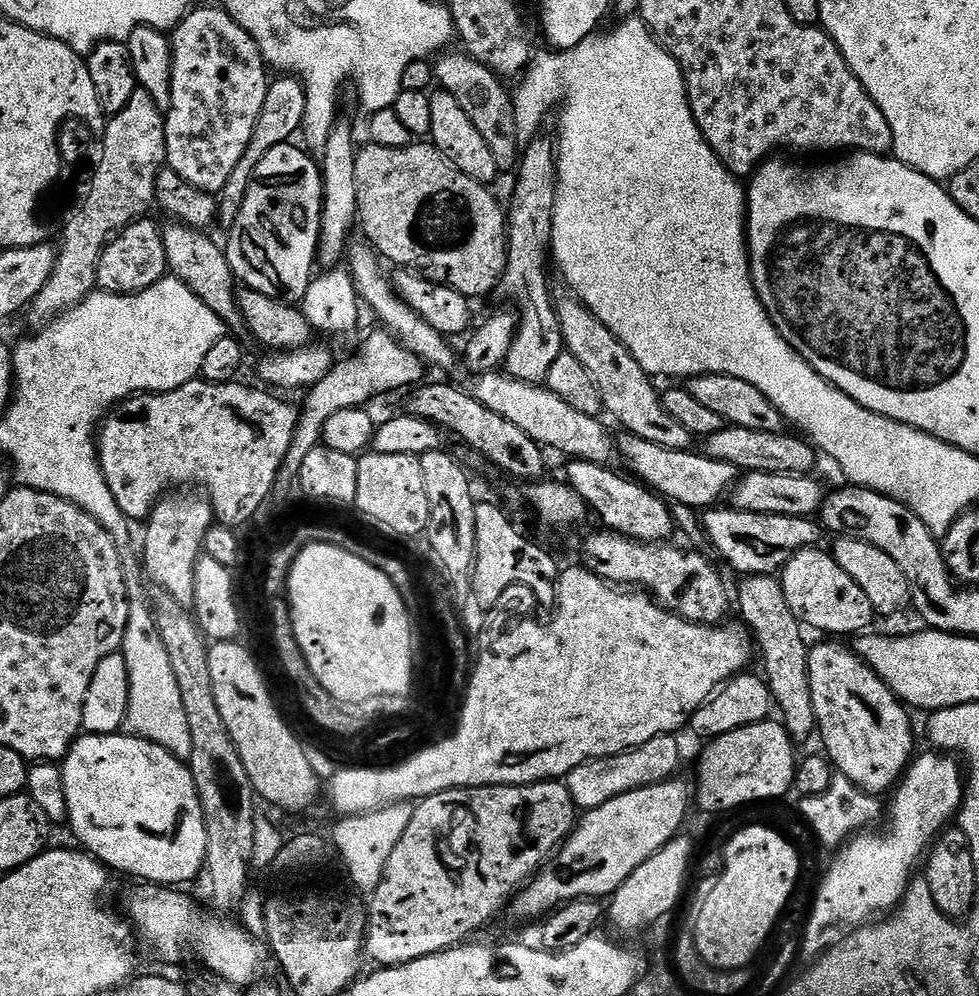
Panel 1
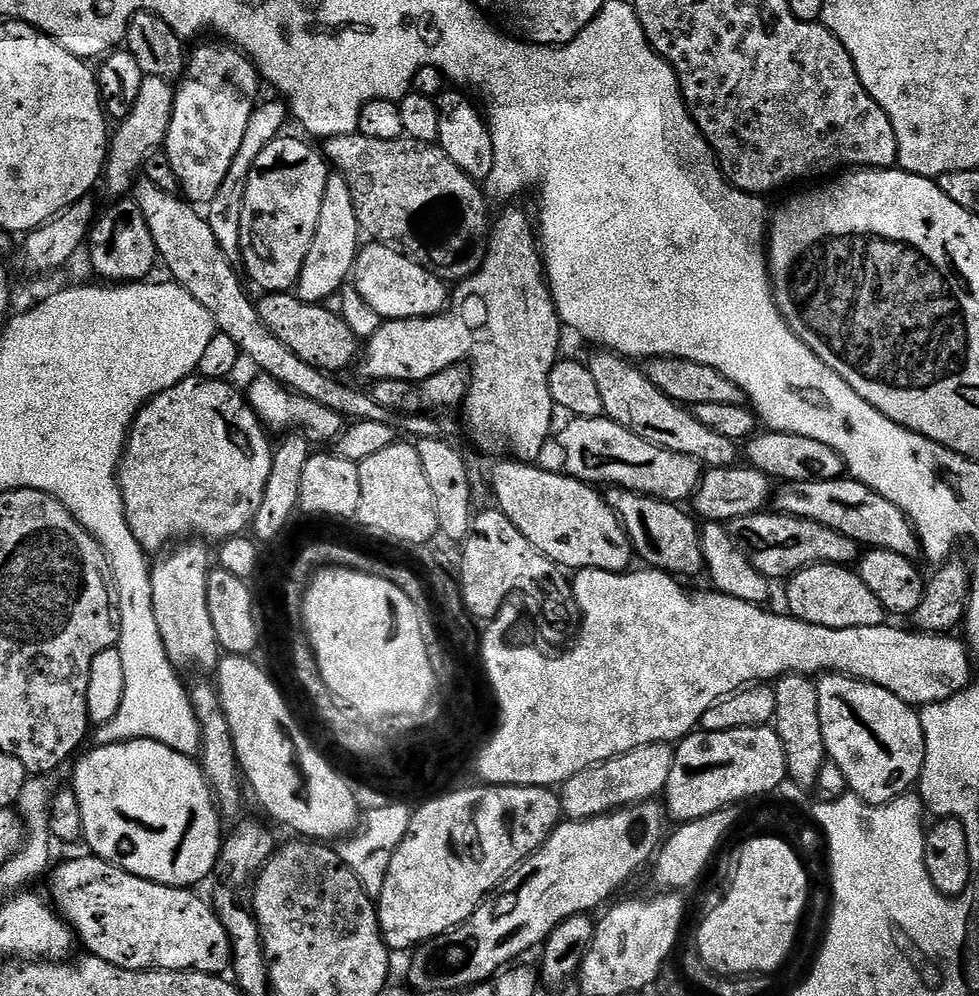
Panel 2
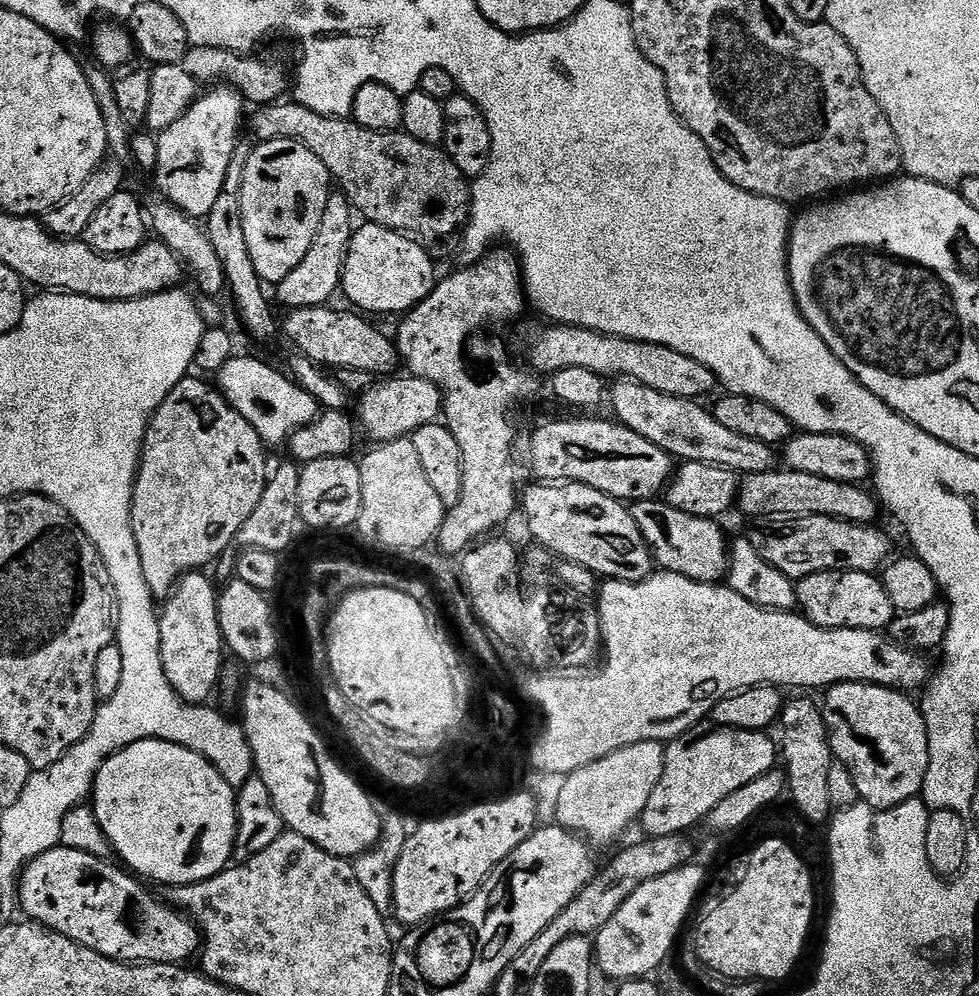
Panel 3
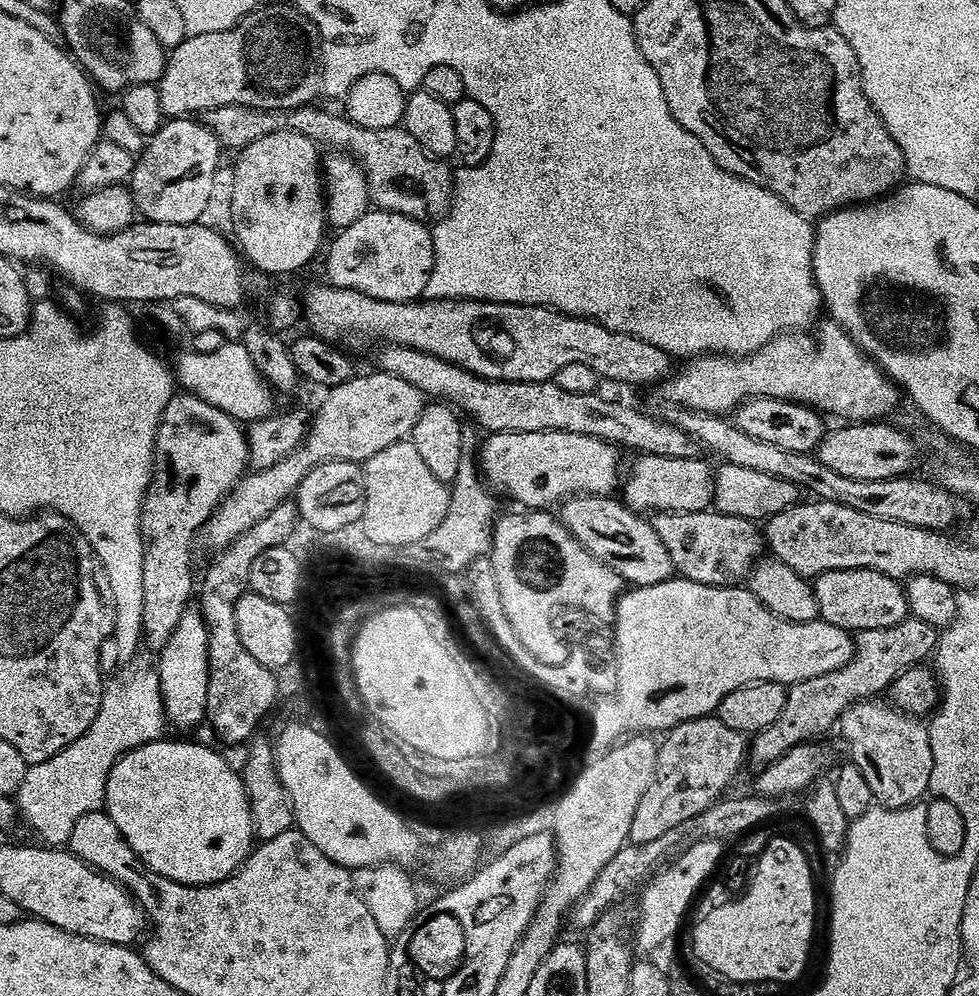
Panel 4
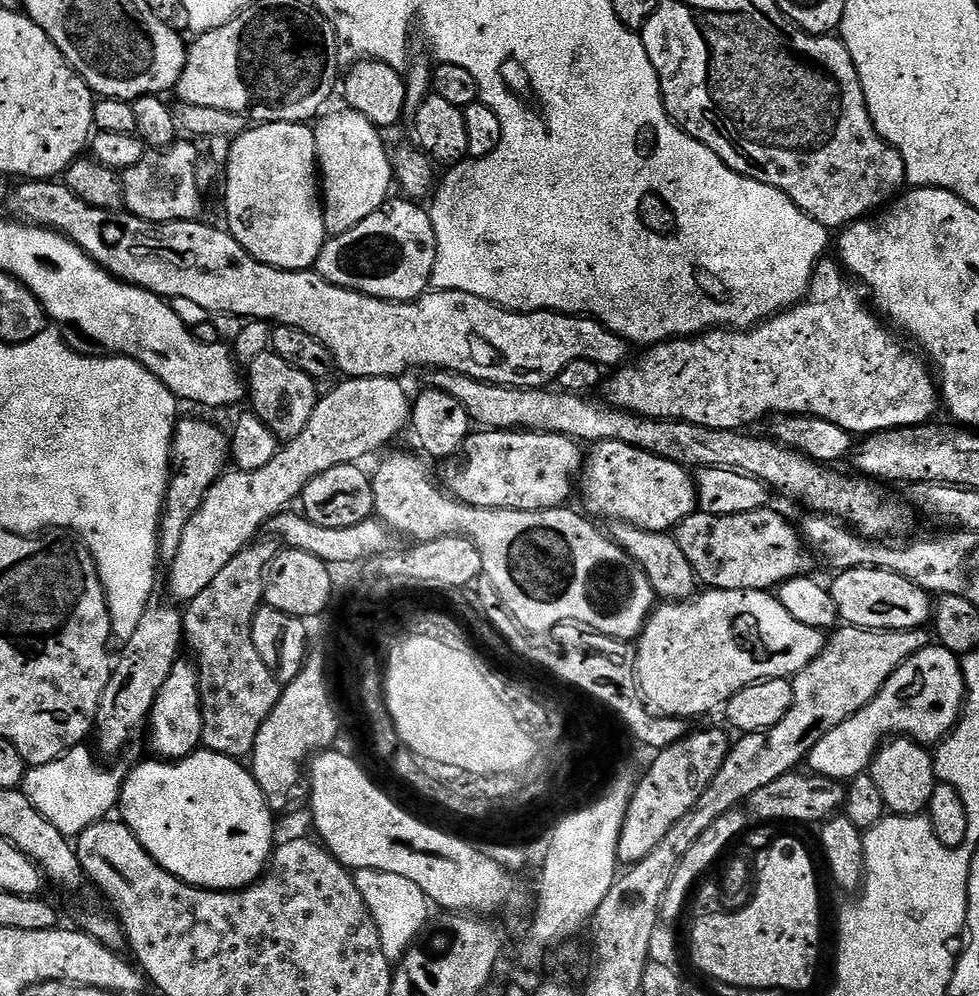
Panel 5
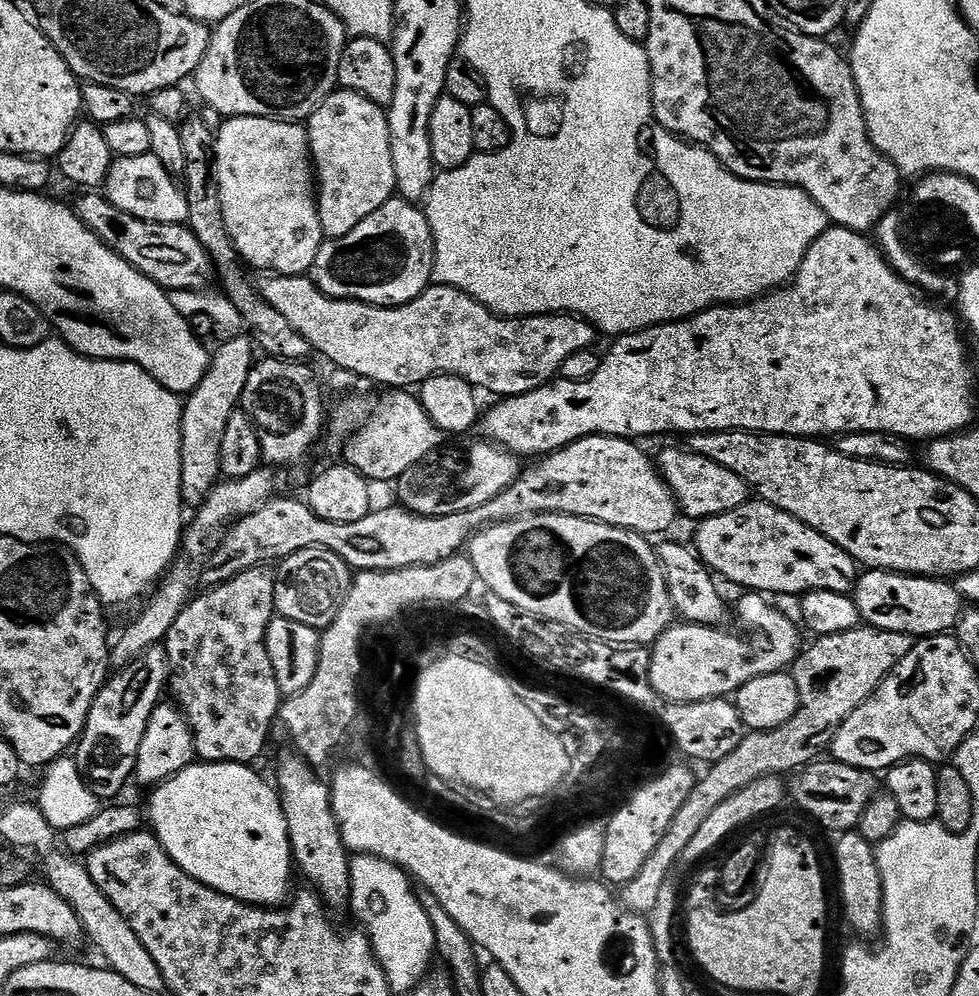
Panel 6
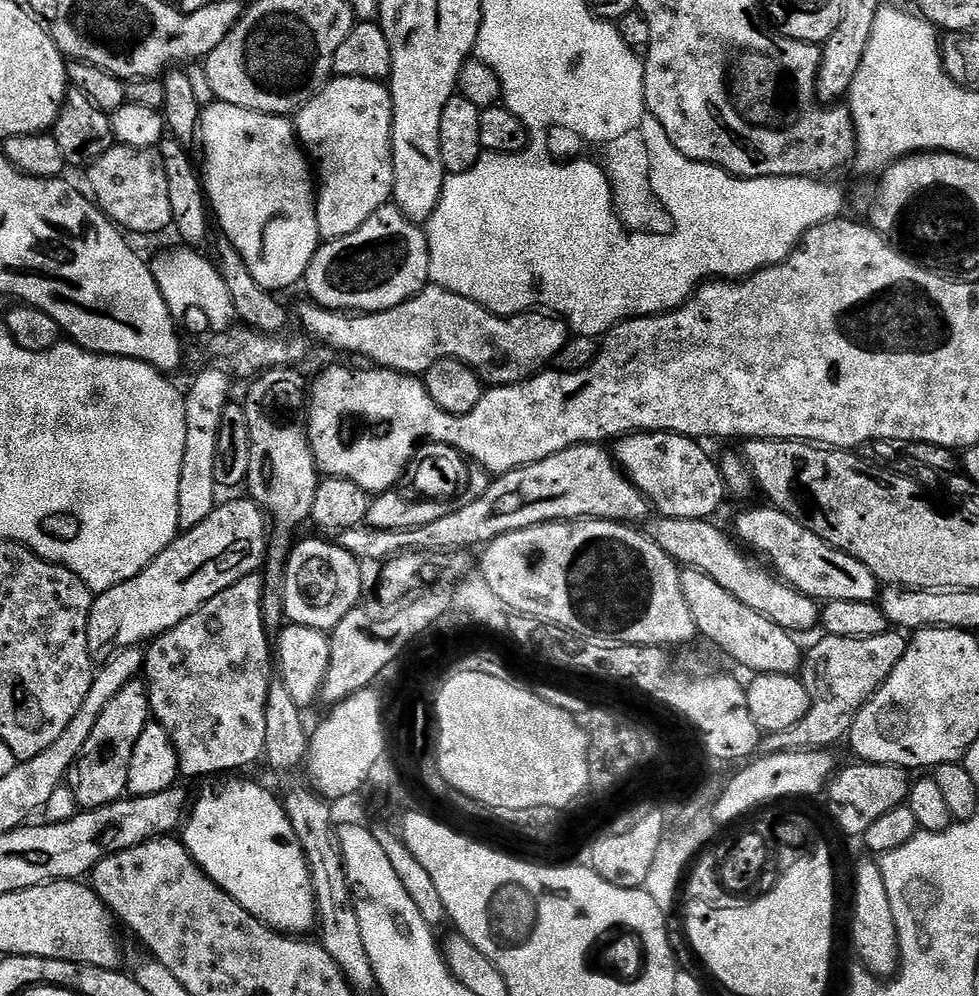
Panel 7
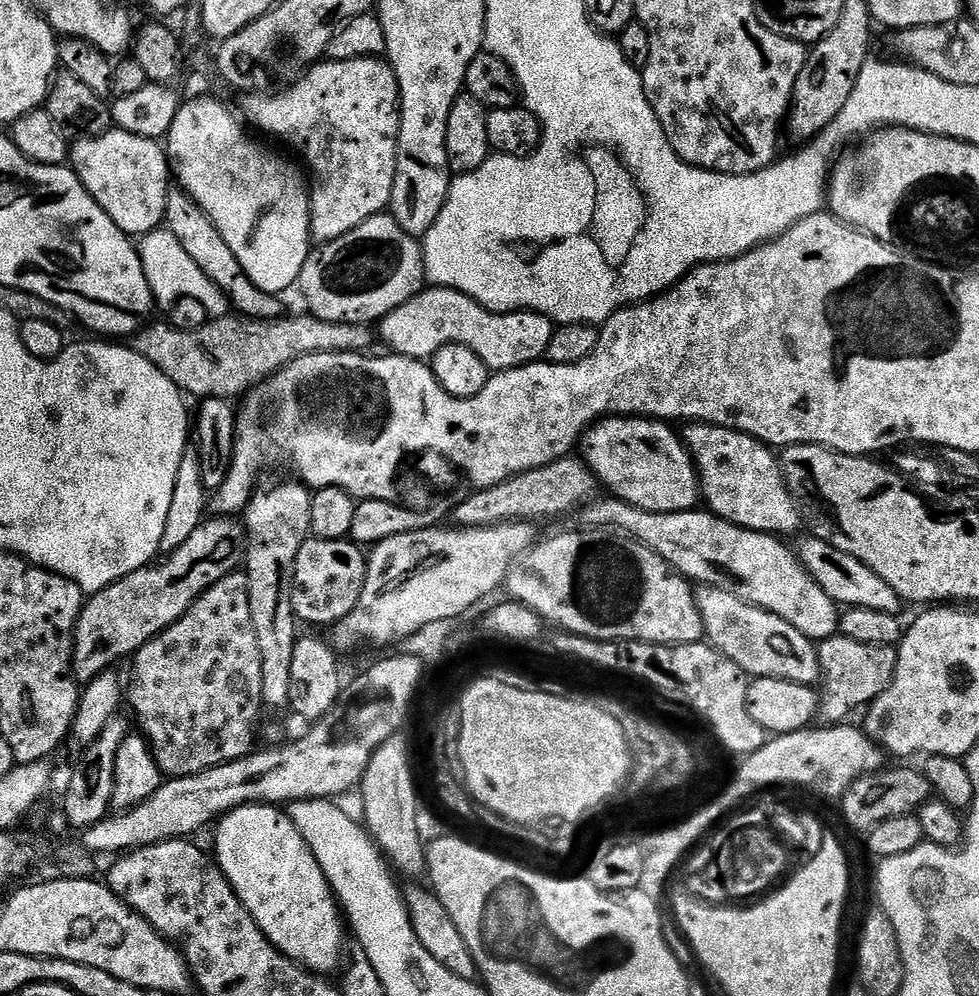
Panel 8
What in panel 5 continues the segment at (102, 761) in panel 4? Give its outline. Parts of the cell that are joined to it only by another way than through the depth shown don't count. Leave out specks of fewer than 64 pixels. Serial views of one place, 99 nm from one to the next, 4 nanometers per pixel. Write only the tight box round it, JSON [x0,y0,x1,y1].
[22,747,121,838]

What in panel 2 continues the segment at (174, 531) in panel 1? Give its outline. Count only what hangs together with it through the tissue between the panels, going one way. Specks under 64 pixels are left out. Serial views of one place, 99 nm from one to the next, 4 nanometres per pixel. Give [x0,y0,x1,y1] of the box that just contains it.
[151,542,222,670]

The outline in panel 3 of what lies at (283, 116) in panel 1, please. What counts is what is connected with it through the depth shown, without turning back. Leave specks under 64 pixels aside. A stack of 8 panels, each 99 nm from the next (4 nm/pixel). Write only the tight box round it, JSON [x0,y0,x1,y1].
[206,142,278,340]

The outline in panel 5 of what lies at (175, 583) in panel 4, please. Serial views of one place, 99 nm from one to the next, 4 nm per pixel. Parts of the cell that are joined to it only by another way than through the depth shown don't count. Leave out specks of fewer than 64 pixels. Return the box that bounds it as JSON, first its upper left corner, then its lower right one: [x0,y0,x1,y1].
[94,420,230,757]

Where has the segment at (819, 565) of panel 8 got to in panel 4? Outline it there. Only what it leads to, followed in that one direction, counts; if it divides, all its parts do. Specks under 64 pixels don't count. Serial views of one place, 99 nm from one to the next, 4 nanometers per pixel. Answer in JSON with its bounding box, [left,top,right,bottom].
[655,510,766,588]

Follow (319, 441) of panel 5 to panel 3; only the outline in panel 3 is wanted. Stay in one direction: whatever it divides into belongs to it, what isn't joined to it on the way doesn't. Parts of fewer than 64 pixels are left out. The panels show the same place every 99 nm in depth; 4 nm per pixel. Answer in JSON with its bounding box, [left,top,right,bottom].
[355,374,444,442]

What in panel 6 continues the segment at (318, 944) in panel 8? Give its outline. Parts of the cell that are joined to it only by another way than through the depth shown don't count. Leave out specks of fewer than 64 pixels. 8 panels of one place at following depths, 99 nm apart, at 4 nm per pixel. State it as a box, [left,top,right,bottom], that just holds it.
[146,762,294,909]

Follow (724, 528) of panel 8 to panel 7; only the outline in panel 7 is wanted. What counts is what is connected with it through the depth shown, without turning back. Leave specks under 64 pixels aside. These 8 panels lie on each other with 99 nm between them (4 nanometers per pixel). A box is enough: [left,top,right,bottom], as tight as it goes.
[650,518,822,634]

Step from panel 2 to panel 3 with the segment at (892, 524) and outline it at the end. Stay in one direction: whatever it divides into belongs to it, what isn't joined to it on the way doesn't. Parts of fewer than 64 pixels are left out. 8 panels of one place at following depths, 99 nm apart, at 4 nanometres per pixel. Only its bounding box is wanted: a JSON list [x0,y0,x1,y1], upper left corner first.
[738,470,878,525]

